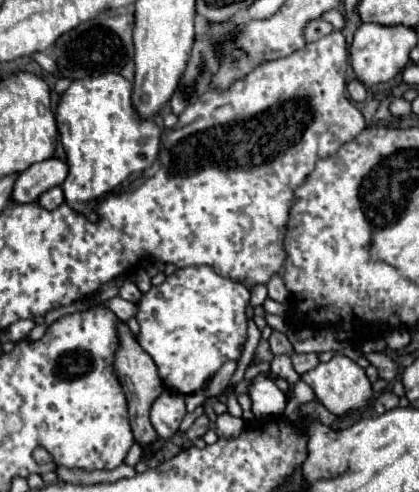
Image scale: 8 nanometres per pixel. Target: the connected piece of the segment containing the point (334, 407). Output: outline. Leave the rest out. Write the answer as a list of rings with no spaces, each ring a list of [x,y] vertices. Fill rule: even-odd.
[[[334,356],[330,362],[320,362],[316,368],[300,376],[316,394],[316,398],[338,418],[352,412],[364,412],[372,400],[372,384],[368,382],[364,370],[346,356]]]

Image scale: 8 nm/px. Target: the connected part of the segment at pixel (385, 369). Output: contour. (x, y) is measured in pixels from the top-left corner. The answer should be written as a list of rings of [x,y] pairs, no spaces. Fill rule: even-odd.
[[[382,352],[366,354],[366,360],[378,368],[378,376],[382,380],[392,382],[396,378],[396,364],[394,364],[394,360],[388,354],[382,354]]]

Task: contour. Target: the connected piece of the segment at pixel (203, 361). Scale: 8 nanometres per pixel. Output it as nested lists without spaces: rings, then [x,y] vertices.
[[[188,266],[170,274],[160,286],[152,286],[138,304],[138,324],[140,336],[136,338],[140,346],[152,356],[164,386],[178,394],[192,394],[202,388],[204,380],[214,376],[226,360],[238,360],[242,346],[246,342],[246,306],[250,300],[250,290],[238,282],[226,280],[214,272],[210,266]]]

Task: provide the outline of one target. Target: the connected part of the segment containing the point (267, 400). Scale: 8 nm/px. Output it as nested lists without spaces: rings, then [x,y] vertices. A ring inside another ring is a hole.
[[[258,374],[254,378],[250,388],[250,398],[252,398],[252,412],[256,418],[280,416],[286,408],[284,392],[278,386],[274,386],[274,382],[264,374]]]

